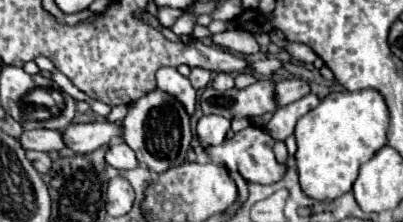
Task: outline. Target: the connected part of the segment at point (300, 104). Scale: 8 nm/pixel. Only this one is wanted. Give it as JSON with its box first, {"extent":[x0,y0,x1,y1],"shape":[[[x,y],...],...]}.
{"extent":[266,94,318,140],"shape":[[[308,94],[288,106],[280,106],[274,114],[272,114],[272,120],[268,122],[266,130],[270,132],[270,136],[274,140],[286,140],[292,132],[294,132],[294,126],[298,122],[300,116],[304,116],[306,112],[310,112],[312,108],[318,106],[318,98],[316,94]]]}

